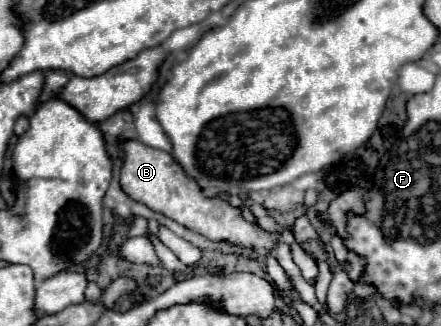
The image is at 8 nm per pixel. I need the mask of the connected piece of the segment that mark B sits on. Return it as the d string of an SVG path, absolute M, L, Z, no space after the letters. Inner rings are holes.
M122 139L118 143L120 153L124 155L124 163L120 169L120 185L122 191L132 197L138 203L144 203L156 213L162 213L170 219L174 219L180 225L186 225L188 229L194 229L196 233L202 233L204 237L212 241L230 241L238 243L242 247L252 247L256 251L272 249L276 245L278 235L270 235L262 231L258 225L246 223L240 215L240 209L232 207L220 197L206 197L194 181L186 177L182 167L174 163L170 153L158 151L154 147L148 147L134 139Z

